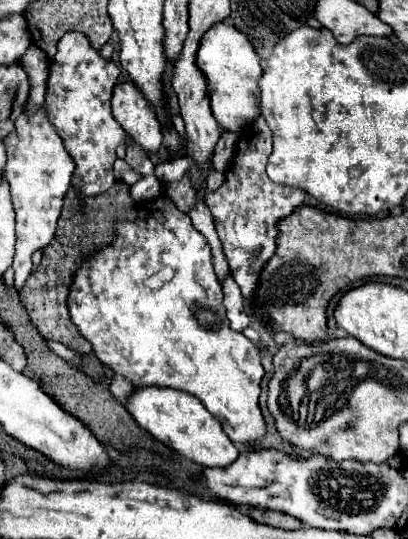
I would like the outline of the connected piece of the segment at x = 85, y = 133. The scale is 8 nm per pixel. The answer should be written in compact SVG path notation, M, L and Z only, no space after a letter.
M76 31L66 33L58 41L58 53L50 61L44 109L50 123L56 127L56 133L62 137L66 151L76 163L72 187L82 199L102 195L114 185L116 179L112 173L112 163L116 159L116 147L120 143L128 143L128 135L110 111L110 97L118 75L118 65L102 59L100 53L90 47L90 41Z

